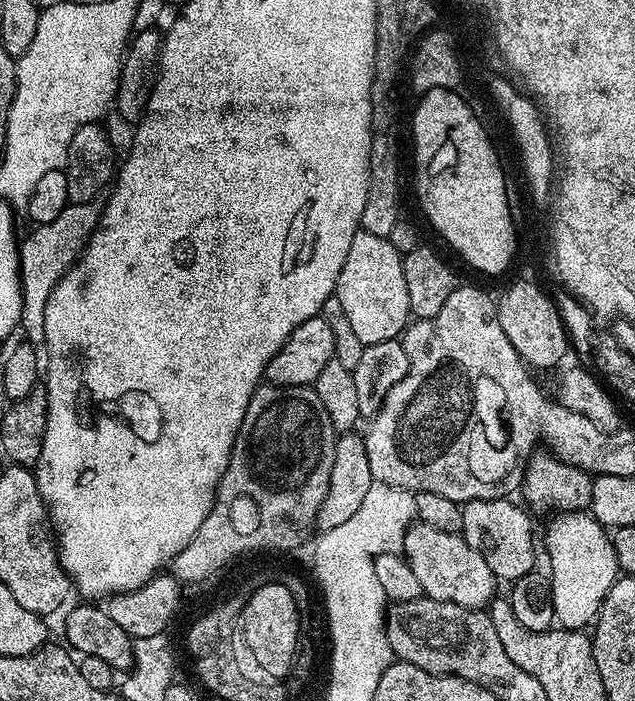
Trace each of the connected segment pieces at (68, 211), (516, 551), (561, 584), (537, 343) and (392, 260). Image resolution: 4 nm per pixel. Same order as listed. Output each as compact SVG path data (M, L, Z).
M110 186L102 187L98 194L88 203L69 203L63 208L62 213L52 222L37 225L32 232L19 243L20 245L20 292L23 294L23 310L20 315L21 331L25 332L25 339L29 343L41 345L45 338L45 310L49 296L53 293L54 286L64 277L69 268L76 262L80 253L87 244L89 237L99 227L101 214L108 205L112 189Z
M508 498L468 500L462 505L464 541L486 557L486 566L490 566L490 570L500 582L504 582L504 580L511 582L522 578L537 567L538 540L537 537L536 540L532 537L531 518L533 519L533 517L519 503L517 503L518 505L511 504L510 501L511 499Z
M587 511L562 512L551 517L548 533L542 536L542 548L548 551L548 568L554 594L556 624L564 630L584 630L595 621L610 586L618 578L616 555L612 549L609 529L595 520Z
M512 283L504 289L505 292L498 296L496 317L502 331L506 333L506 338L510 338L510 346L518 350L518 354L529 369L552 367L555 369L561 363L559 360L568 352L570 337L561 309L559 307L556 309L555 299L552 296L541 296L540 292L532 287L515 287Z
M363 230L354 234L354 242L350 242L350 250L346 250L342 270L336 279L334 294L338 302L342 302L342 310L346 310L346 319L354 329L354 334L358 334L364 345L397 339L410 323L410 294L406 294L404 258L398 250L394 250L387 236L370 234Z

